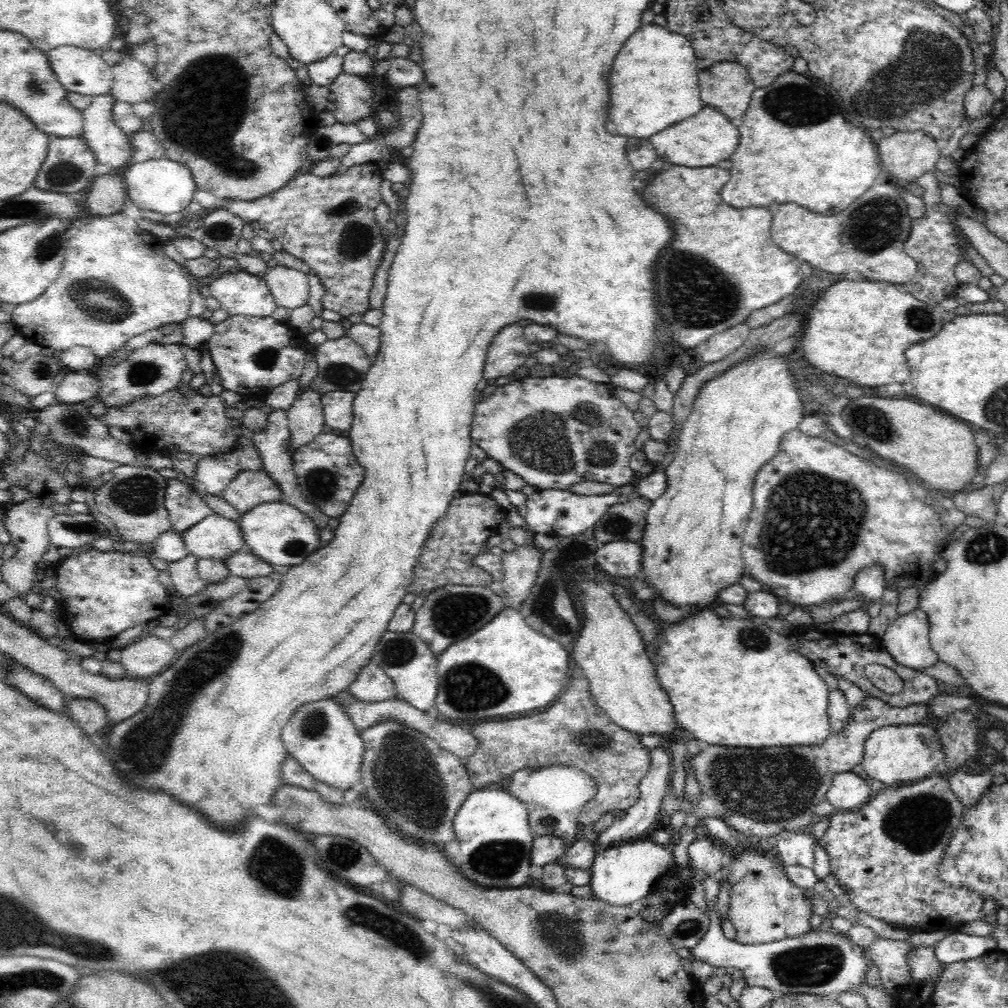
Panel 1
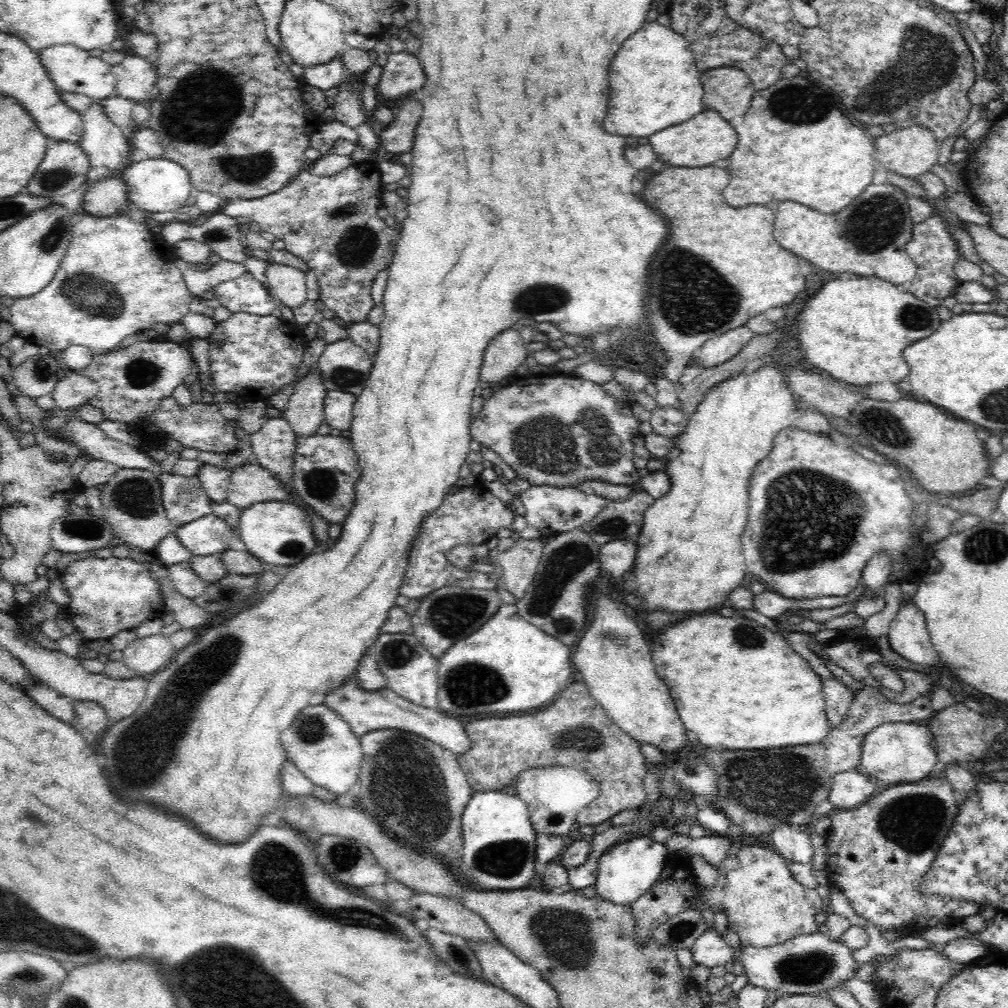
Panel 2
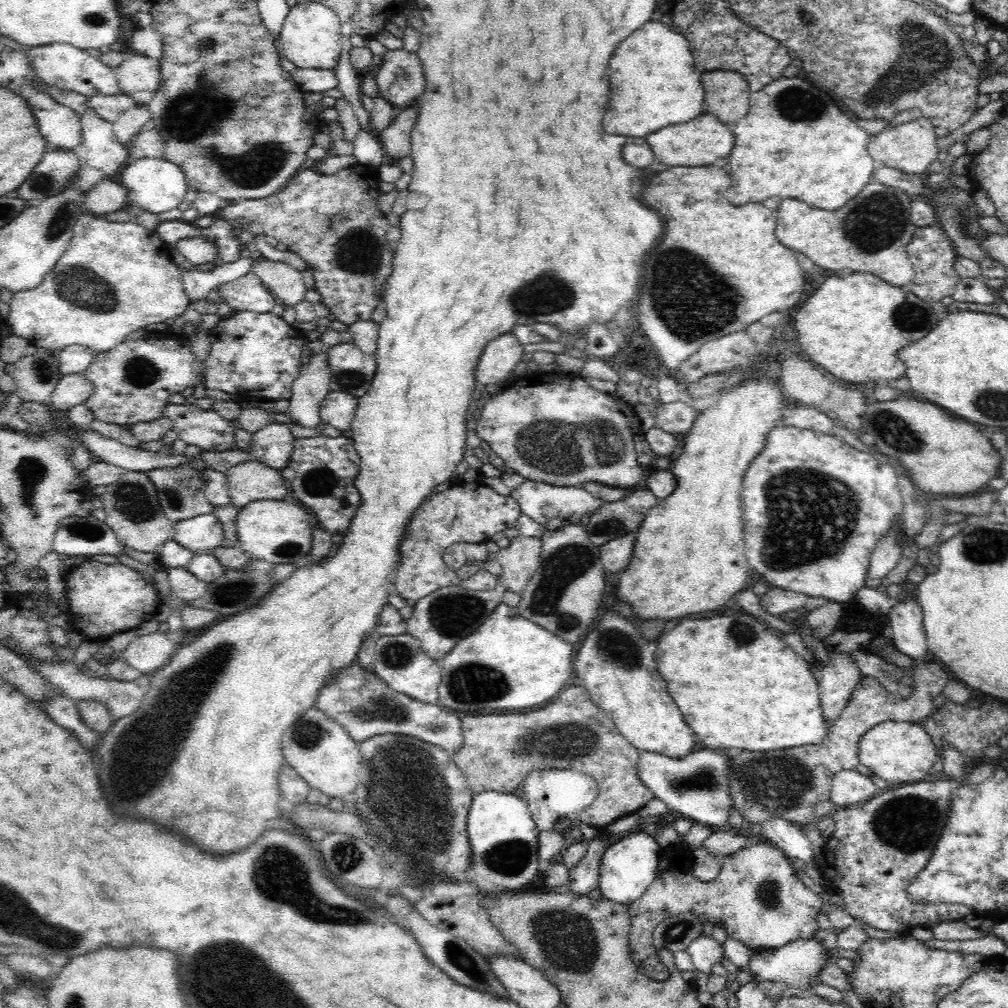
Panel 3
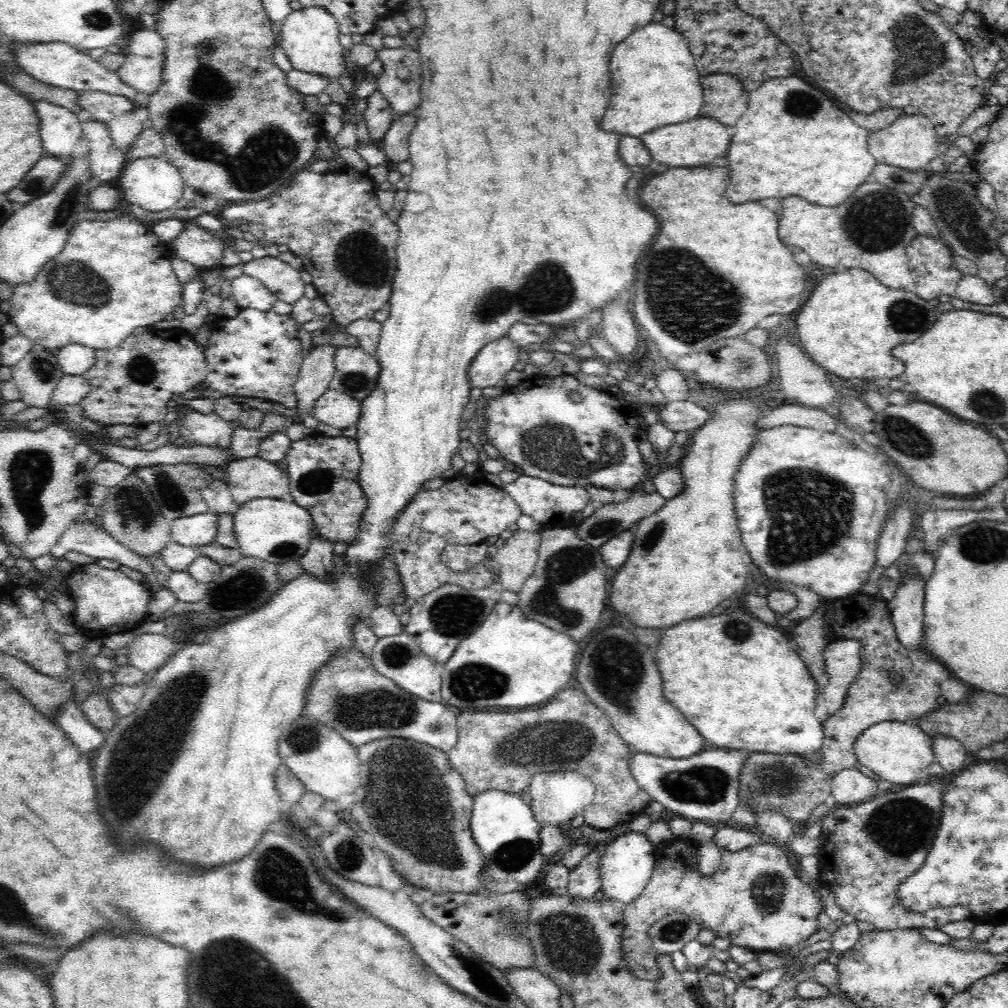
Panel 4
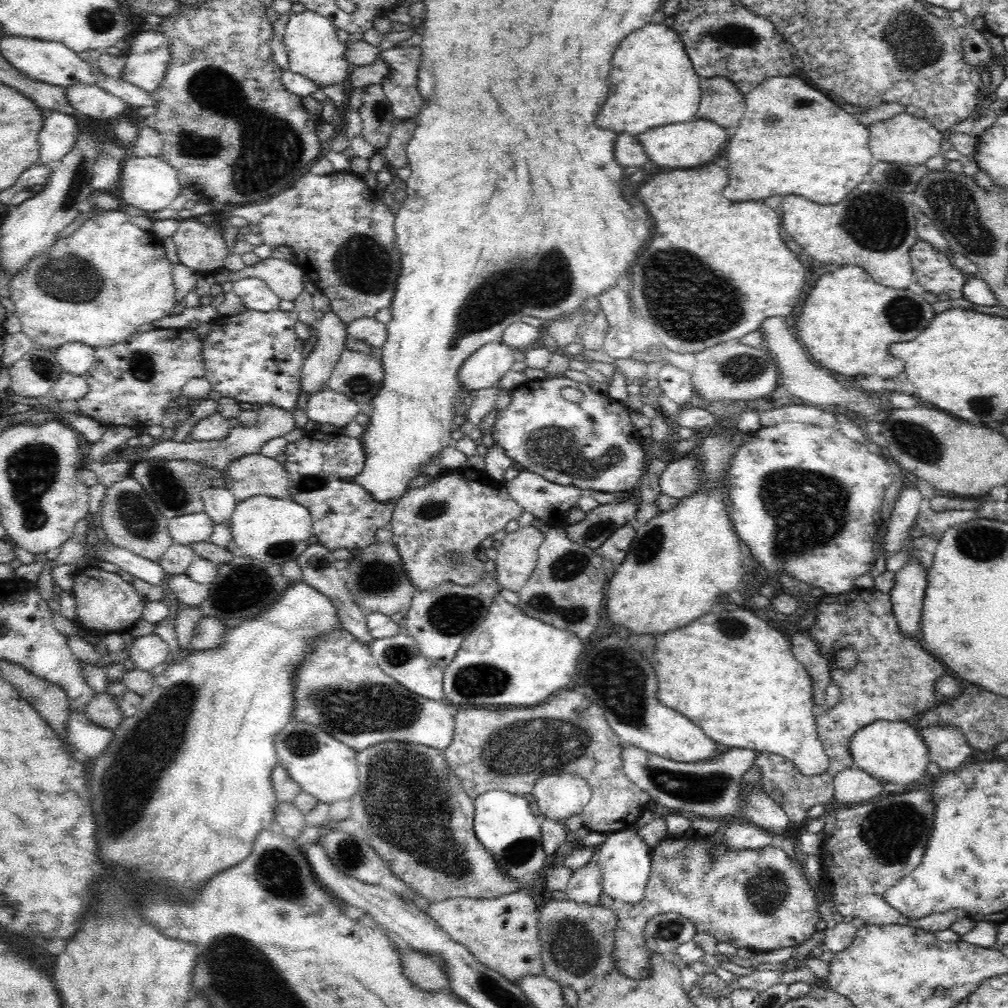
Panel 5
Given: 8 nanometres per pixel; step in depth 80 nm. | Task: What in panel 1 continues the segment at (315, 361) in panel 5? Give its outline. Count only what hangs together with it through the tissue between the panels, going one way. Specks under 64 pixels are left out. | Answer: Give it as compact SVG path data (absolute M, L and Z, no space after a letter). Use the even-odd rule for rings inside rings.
M310 385L296 396L296 400L287 410L289 434L289 451L294 454L298 448L310 444L325 425L323 404L319 392L312 390Z

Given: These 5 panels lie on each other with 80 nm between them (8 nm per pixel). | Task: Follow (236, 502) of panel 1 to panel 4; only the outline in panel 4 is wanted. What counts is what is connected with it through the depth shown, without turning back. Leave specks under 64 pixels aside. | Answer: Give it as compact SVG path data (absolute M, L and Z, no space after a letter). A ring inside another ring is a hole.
M258 456L233 460L227 471L228 492L240 506L254 498L282 499L290 493L288 472Z

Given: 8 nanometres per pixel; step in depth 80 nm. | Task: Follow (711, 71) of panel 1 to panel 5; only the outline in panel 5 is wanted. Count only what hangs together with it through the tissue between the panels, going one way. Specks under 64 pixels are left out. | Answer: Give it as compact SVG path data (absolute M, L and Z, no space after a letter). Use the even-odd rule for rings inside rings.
M700 77L702 102L698 118L714 120L714 123L728 128L736 126L746 110L745 95L726 77Z

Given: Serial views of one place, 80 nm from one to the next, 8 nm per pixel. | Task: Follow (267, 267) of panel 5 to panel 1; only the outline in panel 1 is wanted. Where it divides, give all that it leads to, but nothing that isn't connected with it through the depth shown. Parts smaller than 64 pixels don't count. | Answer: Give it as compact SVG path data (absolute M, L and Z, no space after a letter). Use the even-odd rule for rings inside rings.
M272 263L263 279L267 282L278 307L292 310L308 303L308 276L304 272Z

